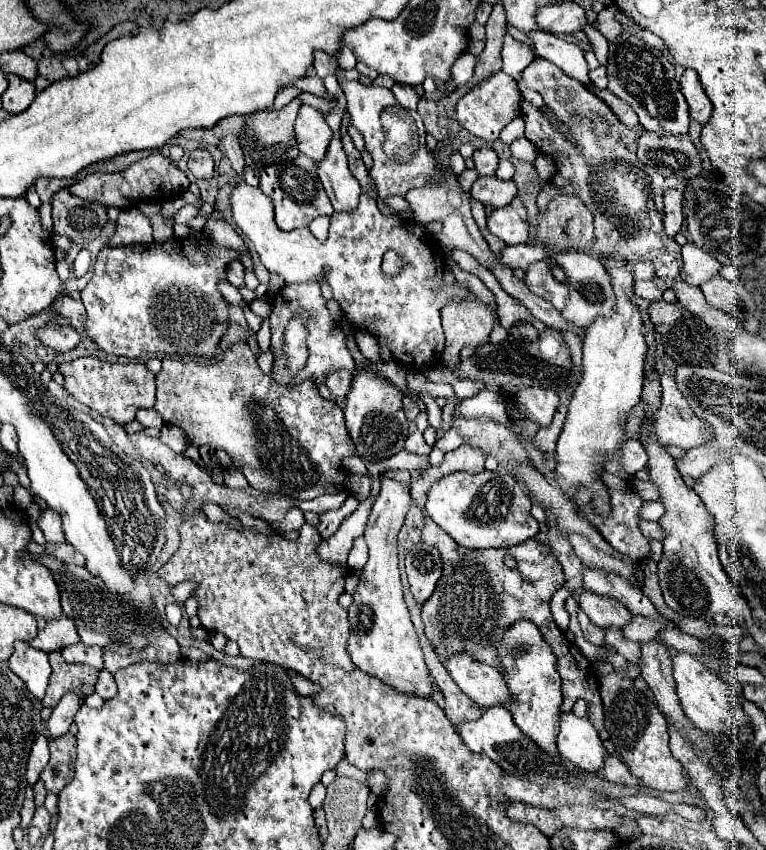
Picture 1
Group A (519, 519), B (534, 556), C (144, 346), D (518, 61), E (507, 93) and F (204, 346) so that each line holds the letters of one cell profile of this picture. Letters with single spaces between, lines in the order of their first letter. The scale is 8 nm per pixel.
A
B
C F
D
E

